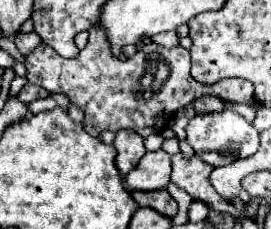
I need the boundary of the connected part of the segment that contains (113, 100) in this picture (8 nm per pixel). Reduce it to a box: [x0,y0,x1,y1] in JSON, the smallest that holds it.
[26,24,254,138]

